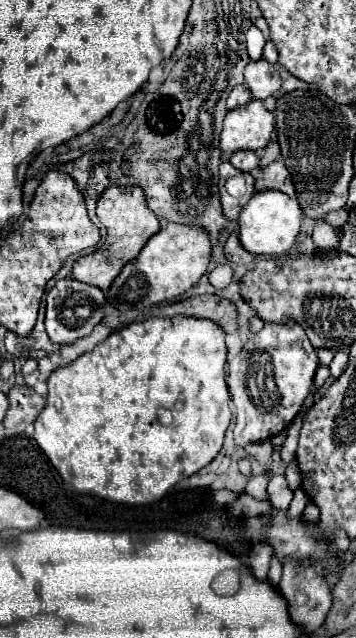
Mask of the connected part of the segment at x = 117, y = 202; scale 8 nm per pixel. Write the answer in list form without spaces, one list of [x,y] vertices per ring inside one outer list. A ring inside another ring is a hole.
[[[139,185],[107,187],[97,201],[97,217],[107,227],[107,241],[95,253],[79,257],[75,261],[73,277],[77,281],[83,281],[83,283],[89,283],[89,285],[95,285],[95,287],[107,291],[109,285],[113,283],[113,279],[121,273],[123,265],[129,263],[133,257],[137,257],[137,253],[143,249],[143,245],[149,241],[149,237],[161,229],[161,225],[159,225],[157,215],[151,213],[151,209],[145,201],[145,193]]]

